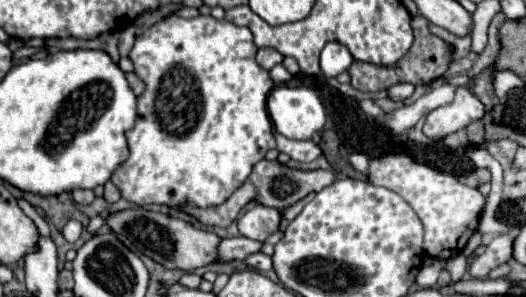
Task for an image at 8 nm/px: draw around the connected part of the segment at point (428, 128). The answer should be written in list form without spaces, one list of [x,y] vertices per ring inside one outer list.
[[[458,86],[456,96],[450,104],[434,108],[422,126],[424,136],[442,144],[442,140],[456,130],[466,128],[470,122],[484,116],[484,104],[468,90],[468,86]]]

